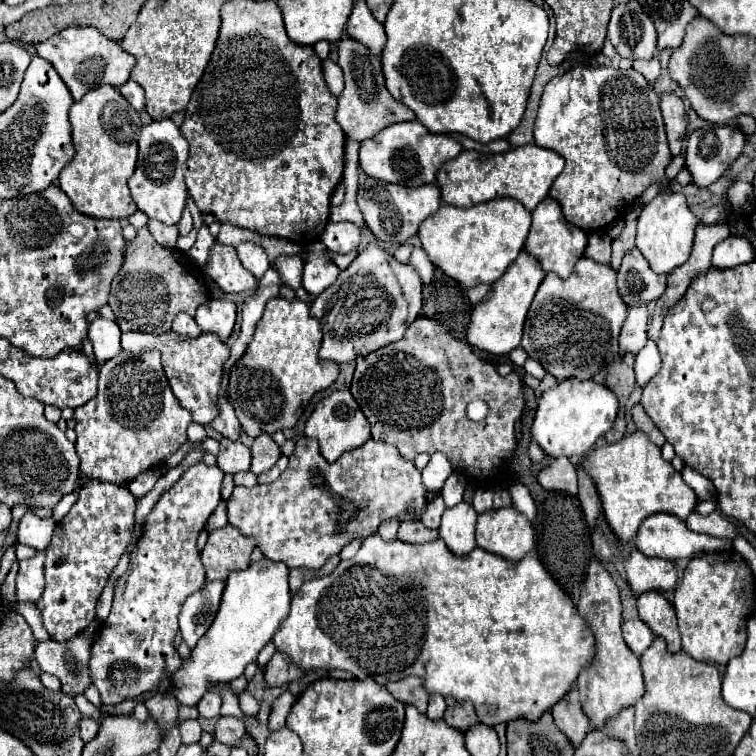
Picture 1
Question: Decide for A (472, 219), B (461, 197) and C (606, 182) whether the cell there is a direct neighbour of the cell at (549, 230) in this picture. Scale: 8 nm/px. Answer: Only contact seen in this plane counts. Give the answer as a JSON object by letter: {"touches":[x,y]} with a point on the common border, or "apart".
{"A":{"touches":[528,230]},"B":{"touches":[540,202]},"C":{"touches":[571,223]}}

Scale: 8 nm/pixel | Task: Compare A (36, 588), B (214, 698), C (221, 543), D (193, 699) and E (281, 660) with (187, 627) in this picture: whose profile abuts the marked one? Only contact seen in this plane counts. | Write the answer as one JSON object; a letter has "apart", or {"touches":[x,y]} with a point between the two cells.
{"A":"apart","B":"apart","C":{"touches":[215,580]},"D":{"touches":[214,616]},"E":"apart"}

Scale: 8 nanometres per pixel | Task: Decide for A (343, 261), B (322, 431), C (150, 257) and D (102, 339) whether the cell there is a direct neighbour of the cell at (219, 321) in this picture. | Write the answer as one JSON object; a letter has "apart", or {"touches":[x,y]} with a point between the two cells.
{"A":"apart","B":"apart","C":{"touches":[201,305]},"D":"apart"}

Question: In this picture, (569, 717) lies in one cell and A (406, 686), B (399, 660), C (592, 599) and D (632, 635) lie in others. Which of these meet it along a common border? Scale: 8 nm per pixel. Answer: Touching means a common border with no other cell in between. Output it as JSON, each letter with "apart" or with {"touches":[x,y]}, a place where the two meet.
{"A":"apart","B":{"touches":[563,697]},"C":{"touches":[582,709]},"D":"apart"}

